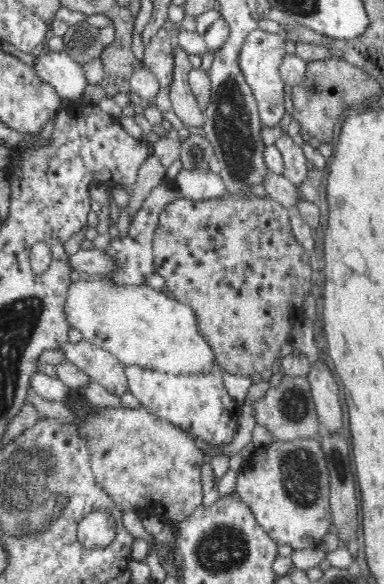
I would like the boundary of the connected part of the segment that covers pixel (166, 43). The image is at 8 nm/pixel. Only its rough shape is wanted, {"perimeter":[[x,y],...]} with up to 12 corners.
{"perimeter":[[162,29],[142,62],[161,86],[173,80],[175,39]]}

